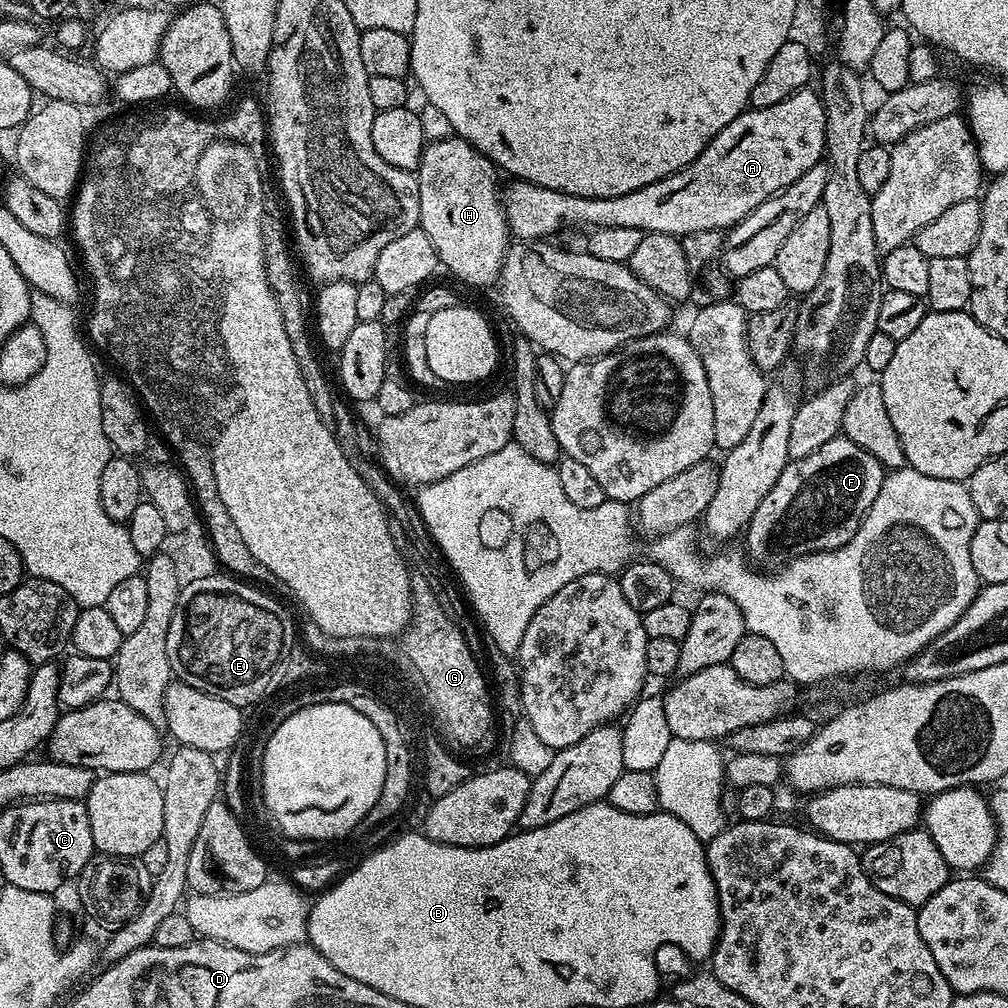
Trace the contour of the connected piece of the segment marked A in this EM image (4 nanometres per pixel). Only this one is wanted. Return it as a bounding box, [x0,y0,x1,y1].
[502,87,826,242]

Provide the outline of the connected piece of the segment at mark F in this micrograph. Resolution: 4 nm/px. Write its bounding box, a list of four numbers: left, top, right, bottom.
[746,434,886,566]

